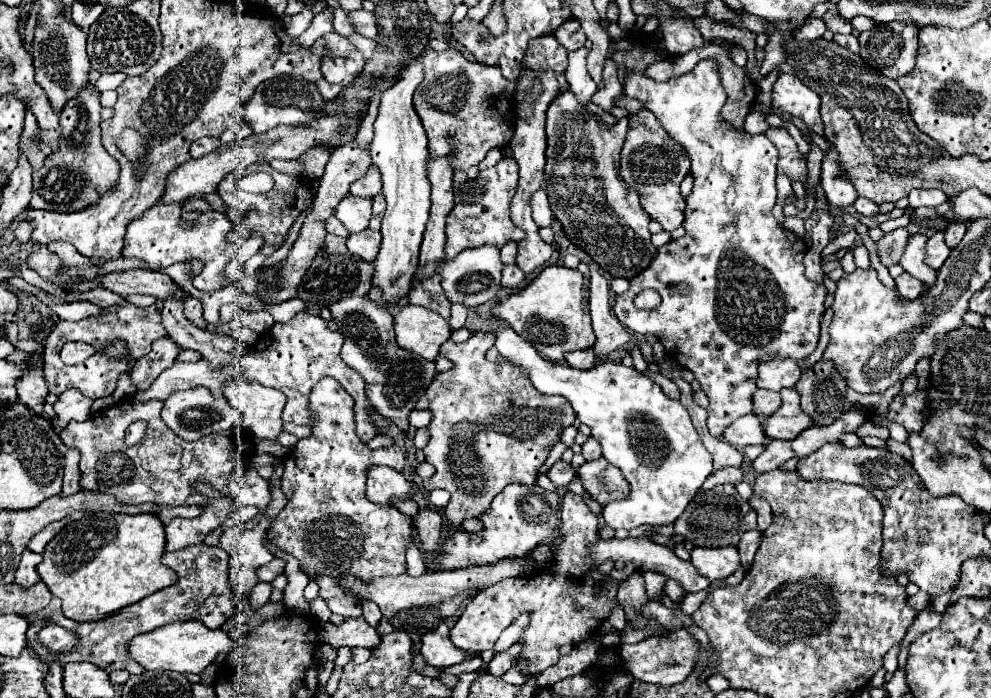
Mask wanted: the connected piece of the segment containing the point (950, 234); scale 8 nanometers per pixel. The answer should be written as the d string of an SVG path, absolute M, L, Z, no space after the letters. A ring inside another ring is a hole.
M952 221L946 229L946 245L950 249L954 249L960 243L960 239L964 237L964 233L966 233L966 223L964 221Z

